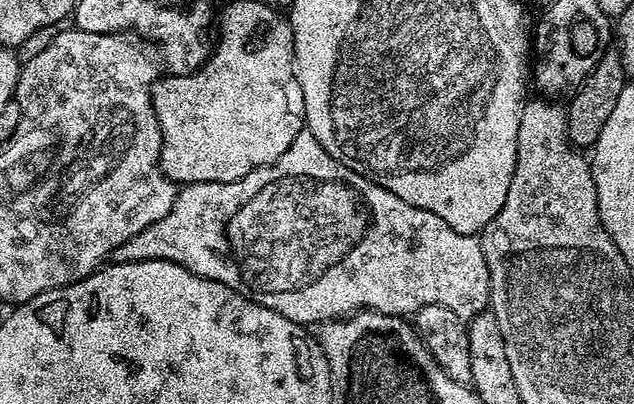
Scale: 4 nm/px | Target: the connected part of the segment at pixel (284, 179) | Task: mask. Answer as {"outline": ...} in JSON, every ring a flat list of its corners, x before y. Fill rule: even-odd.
{"outline":[[306,130,299,132,297,138,293,138,293,146,281,154,281,158,274,160,272,164,266,164,264,168,253,170,245,174,245,178,237,178,233,182,201,182,200,184,182,185,175,193,175,201,165,218,153,222,151,226,145,226,141,234,133,234,129,242,117,246,113,253,114,263,141,262,142,260,168,260,185,270,189,270,198,276,204,276,210,280,221,282,237,294,249,298,255,304,265,306,285,318,304,326,322,325,329,320,337,320,349,316,360,310,372,312,384,312,394,316,410,317,416,310,425,304,440,304,449,306,453,314,457,314,464,322,470,322,477,314,488,311,491,299,491,287,489,286,489,266,485,262,483,242,478,235,457,234,445,222,445,218,437,218,437,214,429,214,429,210,421,210,417,206,409,206,397,194,385,190,368,176,357,174,349,170,341,162,334,160,327,151,317,142,313,133]]}

